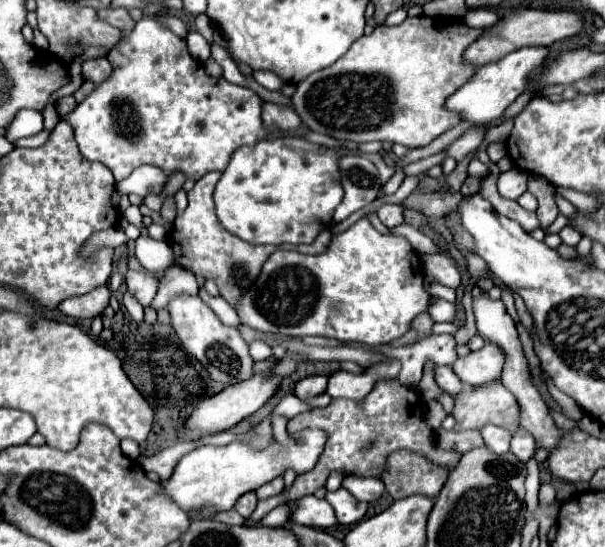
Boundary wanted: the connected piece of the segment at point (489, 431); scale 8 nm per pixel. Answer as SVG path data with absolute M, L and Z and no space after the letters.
M485 427L481 431L483 439L485 439L485 445L493 451L493 453L507 453L509 451L509 441L511 441L511 433L507 429L501 429L501 427Z

